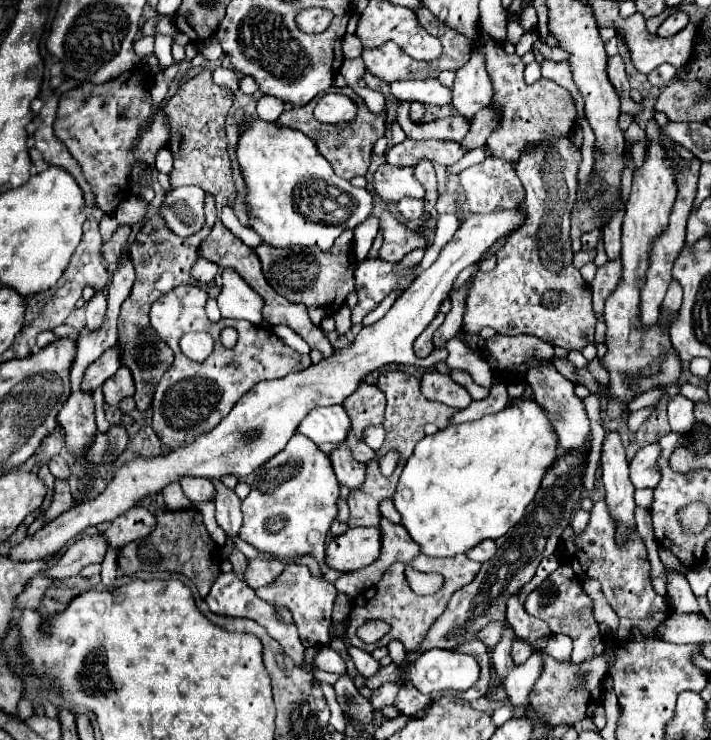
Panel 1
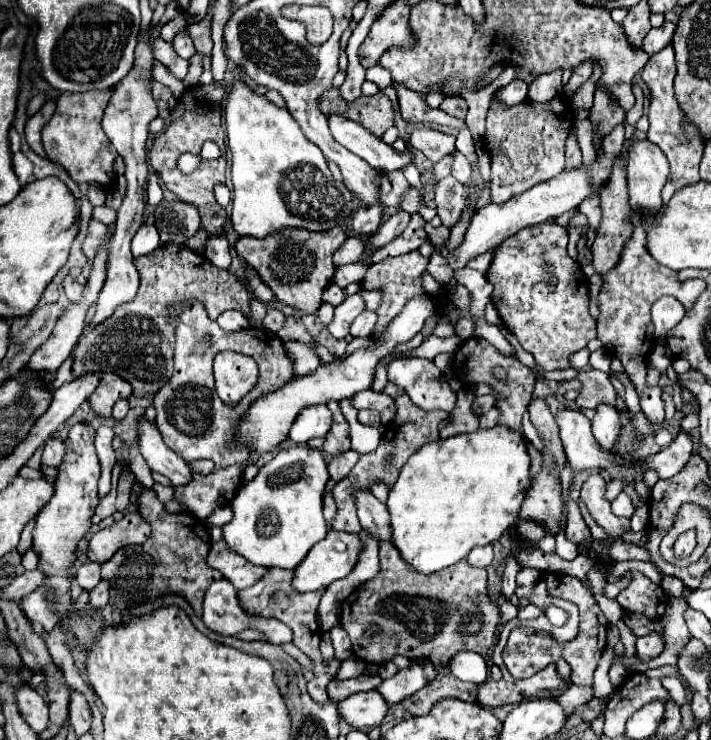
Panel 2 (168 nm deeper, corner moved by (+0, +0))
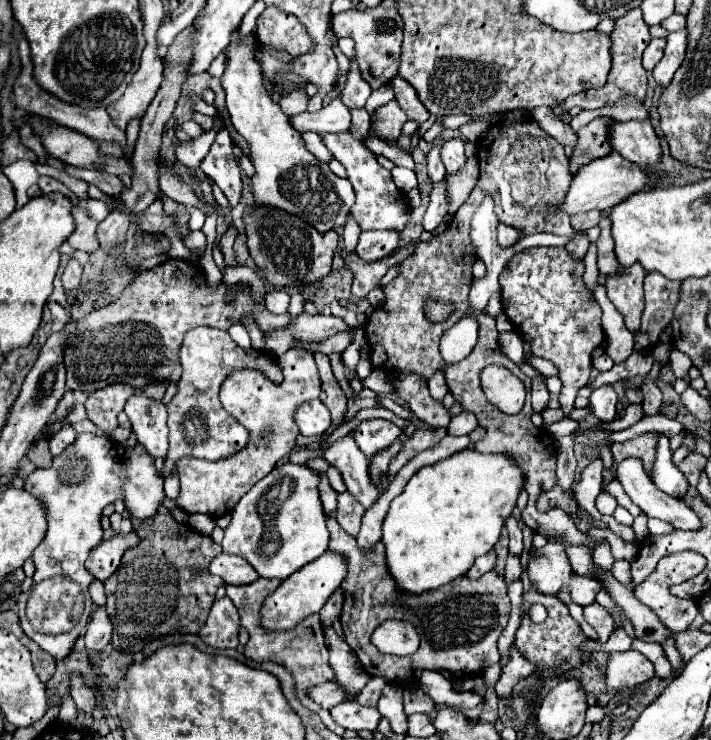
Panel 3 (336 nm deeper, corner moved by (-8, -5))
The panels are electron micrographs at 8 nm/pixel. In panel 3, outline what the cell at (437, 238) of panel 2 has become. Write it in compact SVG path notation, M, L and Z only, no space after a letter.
M445 178L445 180L433 184L431 202L429 202L429 208L423 218L423 228L429 232L435 230L445 220L447 208L449 208L449 202L447 202L447 178Z

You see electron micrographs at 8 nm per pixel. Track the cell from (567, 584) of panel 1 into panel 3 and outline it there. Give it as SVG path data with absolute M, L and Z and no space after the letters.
M597 602L585 606L585 620L595 628L597 636L599 636L597 642L601 642L601 644L605 644L605 642L609 640L611 632L615 630L613 618L611 618L609 612L607 612L601 604L597 604Z

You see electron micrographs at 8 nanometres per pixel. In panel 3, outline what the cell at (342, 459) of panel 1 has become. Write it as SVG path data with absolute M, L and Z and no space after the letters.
M315 354L315 362L321 374L321 382L323 382L323 390L321 390L321 400L323 404L329 408L331 416L333 416L333 426L339 428L345 424L345 414L347 414L347 398L339 386L339 382L335 380L333 372L331 372L331 364L329 358L325 354Z

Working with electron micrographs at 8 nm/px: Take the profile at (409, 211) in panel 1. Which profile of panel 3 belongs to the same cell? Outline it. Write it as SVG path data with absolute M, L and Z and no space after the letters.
M369 230L361 232L359 244L357 244L357 254L363 260L379 260L399 246L401 234L397 230Z

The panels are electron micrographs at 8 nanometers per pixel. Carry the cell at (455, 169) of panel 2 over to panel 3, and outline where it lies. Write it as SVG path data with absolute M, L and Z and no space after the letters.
M453 138L453 140L445 142L443 150L441 150L441 158L443 158L443 164L445 164L447 172L449 174L457 174L467 164L463 140L461 138Z

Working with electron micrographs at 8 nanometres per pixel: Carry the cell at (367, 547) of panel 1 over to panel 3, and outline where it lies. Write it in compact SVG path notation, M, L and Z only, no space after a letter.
M327 550L311 564L305 564L295 576L289 576L281 582L281 586L263 602L263 626L267 630L287 630L299 624L299 620L307 618L313 612L319 612L327 598L341 586L347 576L347 560L339 552Z

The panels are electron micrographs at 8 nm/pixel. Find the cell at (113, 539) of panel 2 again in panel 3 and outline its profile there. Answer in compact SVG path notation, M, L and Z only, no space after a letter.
M131 530L129 534L115 534L113 538L103 540L99 546L95 546L91 550L85 566L97 580L103 582L117 570L125 550L135 548L139 542L141 542L141 538L135 530Z

